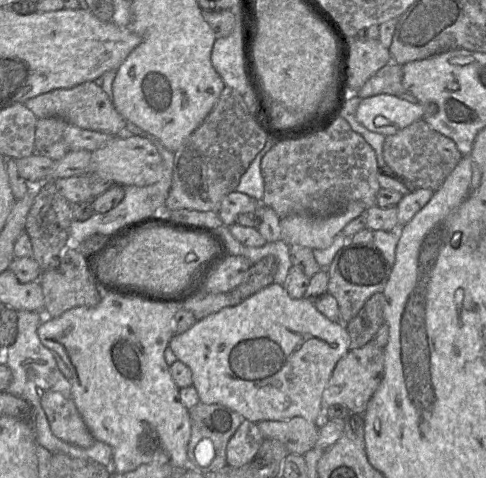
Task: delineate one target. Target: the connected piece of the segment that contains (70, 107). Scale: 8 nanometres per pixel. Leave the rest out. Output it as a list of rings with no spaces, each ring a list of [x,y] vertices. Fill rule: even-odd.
[[[87,81],[70,89],[54,89],[27,100],[24,105],[40,118],[59,117],[69,125],[81,129],[104,132],[113,136],[124,136],[127,121],[117,112],[108,95],[94,81]]]

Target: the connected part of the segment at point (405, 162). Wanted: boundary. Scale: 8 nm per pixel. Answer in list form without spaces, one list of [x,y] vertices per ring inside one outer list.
[[[421,119],[399,130],[396,134],[386,136],[383,157],[386,164],[398,176],[410,181],[417,188],[436,191],[454,170],[462,154],[452,139],[435,131]]]

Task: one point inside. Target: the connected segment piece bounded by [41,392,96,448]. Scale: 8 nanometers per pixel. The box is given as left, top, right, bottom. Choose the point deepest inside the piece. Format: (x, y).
(66, 423)

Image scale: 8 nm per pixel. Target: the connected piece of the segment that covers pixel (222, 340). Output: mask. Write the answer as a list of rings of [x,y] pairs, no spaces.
[[[272,283],[241,303],[198,320],[187,331],[175,333],[169,347],[191,369],[201,403],[222,404],[254,423],[294,417],[320,423],[323,391],[338,361],[350,351],[349,344],[344,323],[329,320],[305,297],[293,299],[283,285]]]

